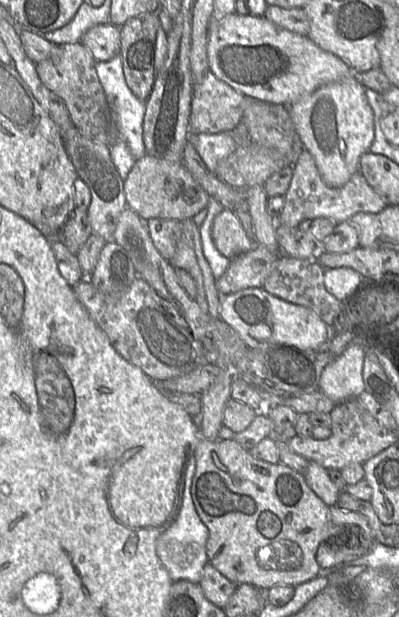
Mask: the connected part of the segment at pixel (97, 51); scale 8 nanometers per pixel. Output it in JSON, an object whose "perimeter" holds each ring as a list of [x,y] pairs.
{"perimeter":[[[99,24],[90,28],[81,42],[96,62],[107,62],[121,52],[121,28],[111,24]]]}

